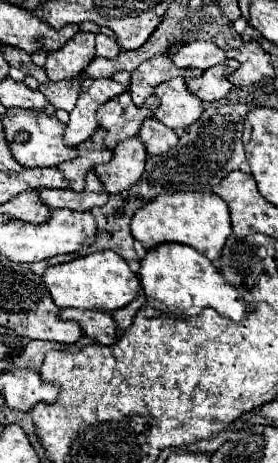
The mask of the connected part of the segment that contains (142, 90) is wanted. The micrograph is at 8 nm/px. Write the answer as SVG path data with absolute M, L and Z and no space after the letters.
M154 56L150 60L144 60L134 72L130 80L130 94L132 102L136 106L142 106L144 100L154 94L154 88L160 82L166 82L170 78L182 76L182 78L196 78L202 70L190 70L190 68L178 68L172 64L172 58L168 56Z

